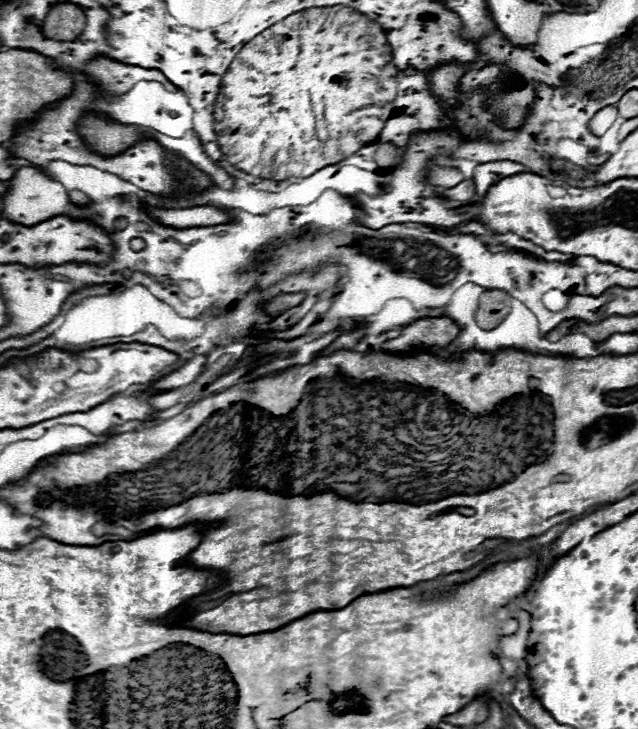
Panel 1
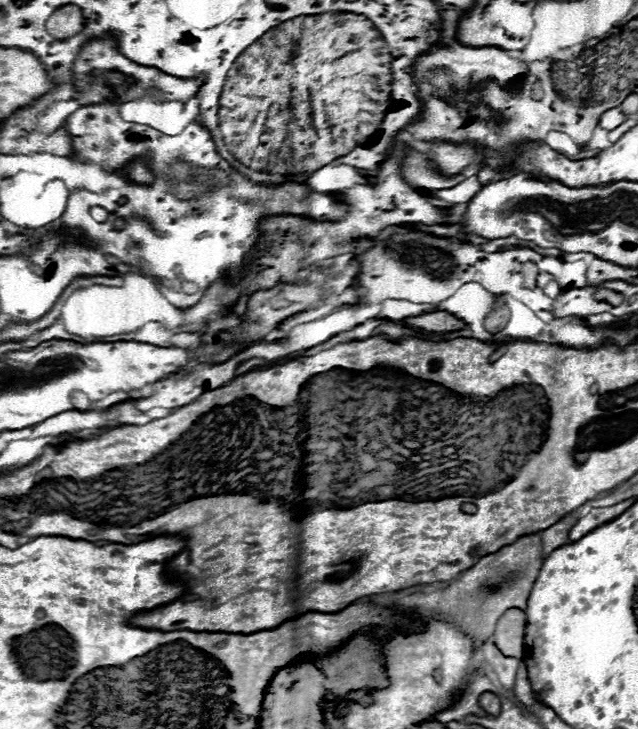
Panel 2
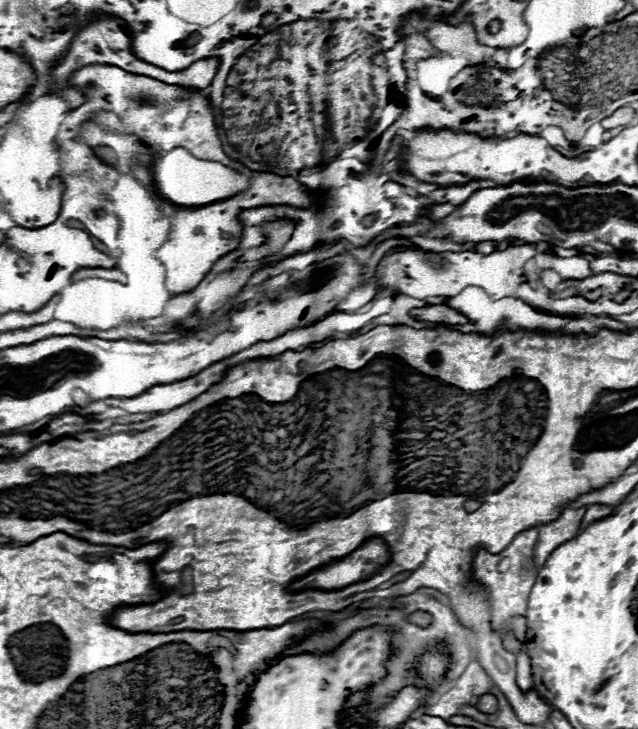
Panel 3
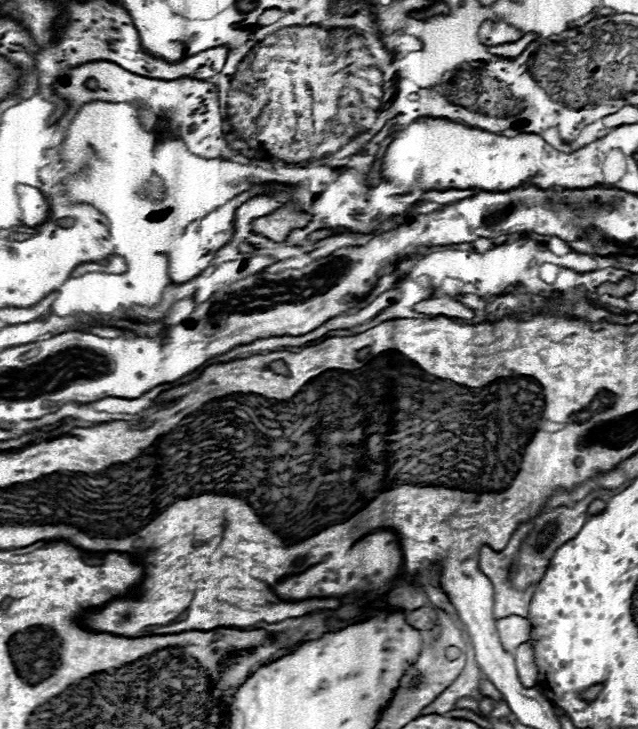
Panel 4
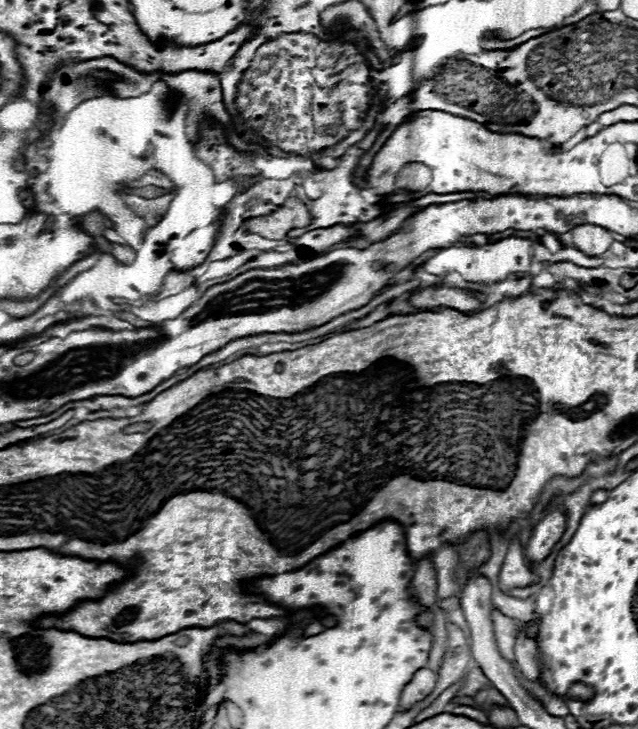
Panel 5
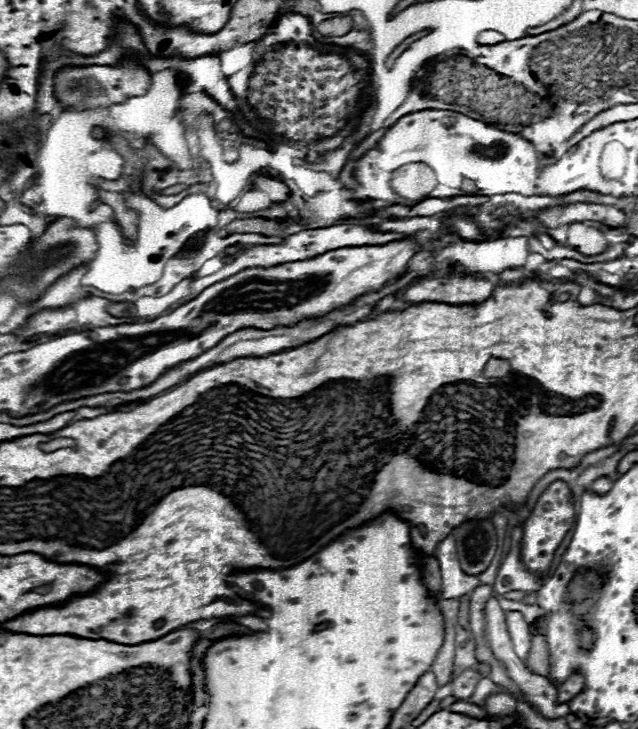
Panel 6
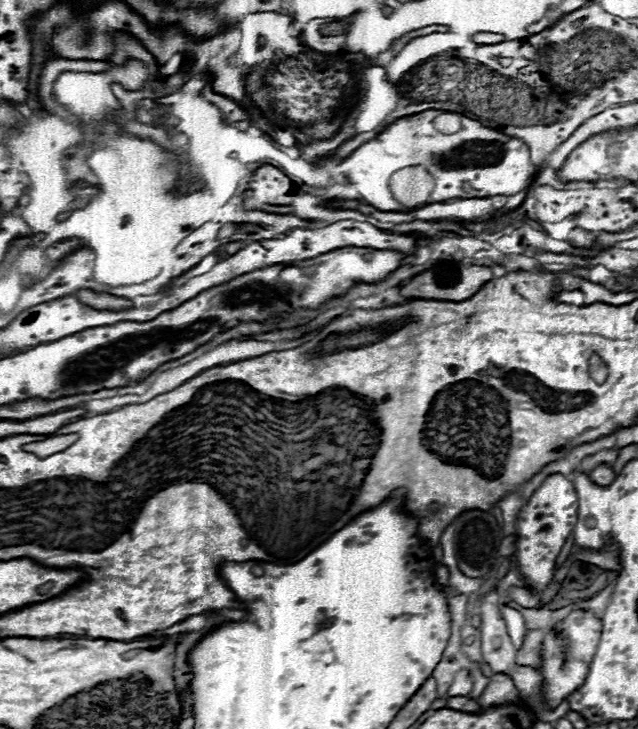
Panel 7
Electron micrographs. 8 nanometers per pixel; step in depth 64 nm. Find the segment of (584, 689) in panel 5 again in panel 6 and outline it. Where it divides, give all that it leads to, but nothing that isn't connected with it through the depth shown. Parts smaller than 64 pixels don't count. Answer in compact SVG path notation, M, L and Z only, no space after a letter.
M580 674L570 676L560 688L558 688L558 700L560 702L570 702L576 694L580 694L584 690L584 678Z

